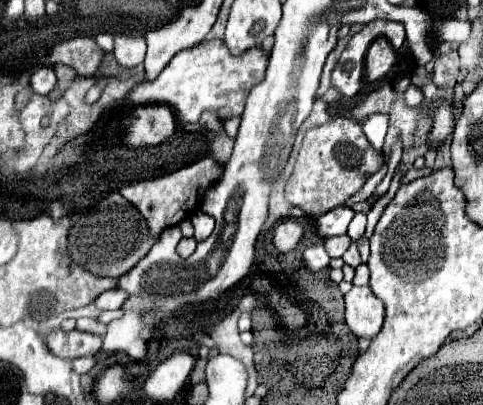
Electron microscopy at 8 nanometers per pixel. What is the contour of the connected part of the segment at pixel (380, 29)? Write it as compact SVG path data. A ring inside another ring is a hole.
M373 20L365 24L361 32L349 38L345 50L341 52L339 62L335 64L331 72L331 88L341 92L341 100L353 98L363 80L363 58L369 48L369 44L379 38L387 36L393 48L399 48L405 40L405 28L401 22L389 22L389 20Z

